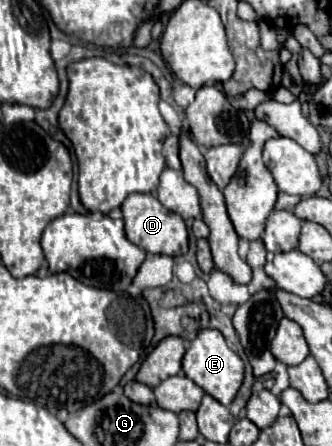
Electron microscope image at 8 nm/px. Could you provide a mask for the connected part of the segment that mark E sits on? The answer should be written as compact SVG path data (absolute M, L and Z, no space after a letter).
M202 329L194 341L190 341L190 347L184 353L182 359L182 371L188 379L192 379L198 387L202 387L208 395L212 395L216 401L220 401L222 405L230 405L232 399L236 397L242 381L244 381L244 363L238 357L238 353L234 353L220 331L216 329Z

